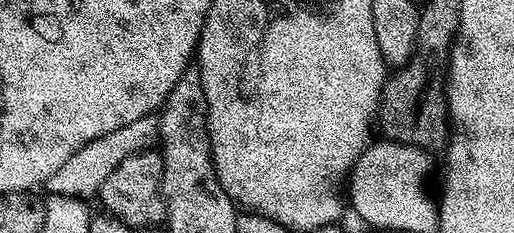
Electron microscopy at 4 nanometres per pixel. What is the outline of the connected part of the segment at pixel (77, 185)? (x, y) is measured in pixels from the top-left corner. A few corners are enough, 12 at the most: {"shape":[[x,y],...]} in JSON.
{"shape":[[154,113],[87,141],[43,187],[92,200],[161,138]]}

